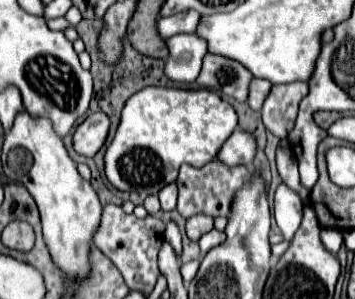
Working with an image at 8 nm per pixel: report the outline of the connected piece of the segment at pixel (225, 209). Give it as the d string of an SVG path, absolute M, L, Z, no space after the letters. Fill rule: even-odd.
M216 159L200 169L190 167L190 165L182 165L180 167L180 175L178 175L178 213L188 219L196 213L206 213L212 217L218 215L230 215L230 207L234 201L236 191L240 191L244 187L244 183L248 181L248 169L246 167L226 167L224 163L218 163Z

